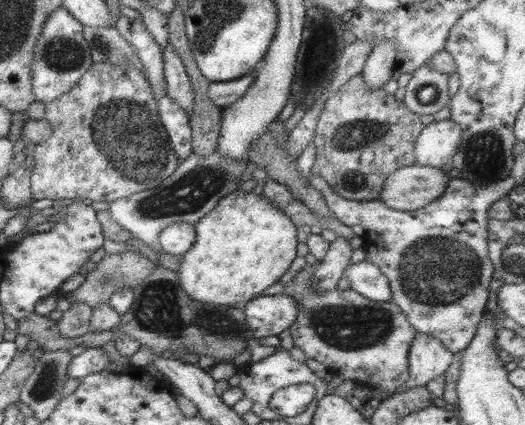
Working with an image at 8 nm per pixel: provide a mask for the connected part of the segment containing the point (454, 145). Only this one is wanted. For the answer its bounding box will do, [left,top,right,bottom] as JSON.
[414,121,460,168]

